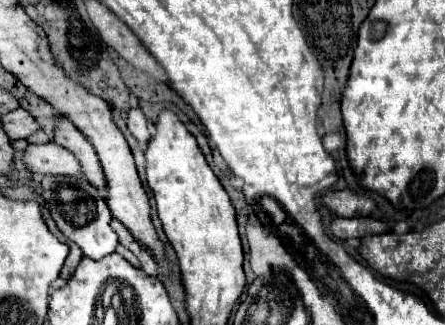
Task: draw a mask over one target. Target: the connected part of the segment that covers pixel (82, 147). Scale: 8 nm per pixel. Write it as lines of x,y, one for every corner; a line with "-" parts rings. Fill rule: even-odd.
59,117
57,123
55,123
55,139
53,139
57,145
69,149
81,163
83,167
83,175
85,179
95,185
97,189
103,189
105,187
105,177
103,177
103,169
99,165
99,159
97,159
97,153
95,149
91,147
91,143
79,133
79,129
75,129
75,125
65,119
65,117

